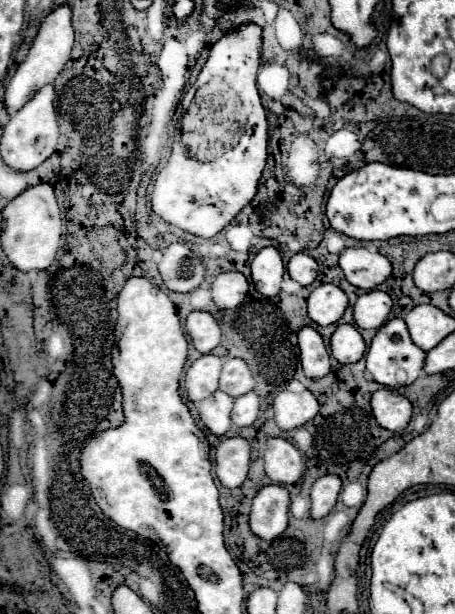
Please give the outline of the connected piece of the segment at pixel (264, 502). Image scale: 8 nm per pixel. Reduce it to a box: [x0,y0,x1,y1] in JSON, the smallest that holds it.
[249,486,289,540]

